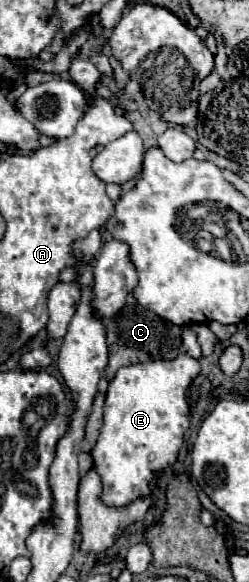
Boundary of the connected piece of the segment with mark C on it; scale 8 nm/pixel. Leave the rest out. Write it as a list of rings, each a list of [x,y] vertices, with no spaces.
[[[125,305],[111,321],[107,321],[107,345],[109,345],[109,365],[105,377],[113,379],[119,367],[143,363],[151,359],[175,359],[181,351],[181,327],[163,321],[159,315],[139,307]]]

